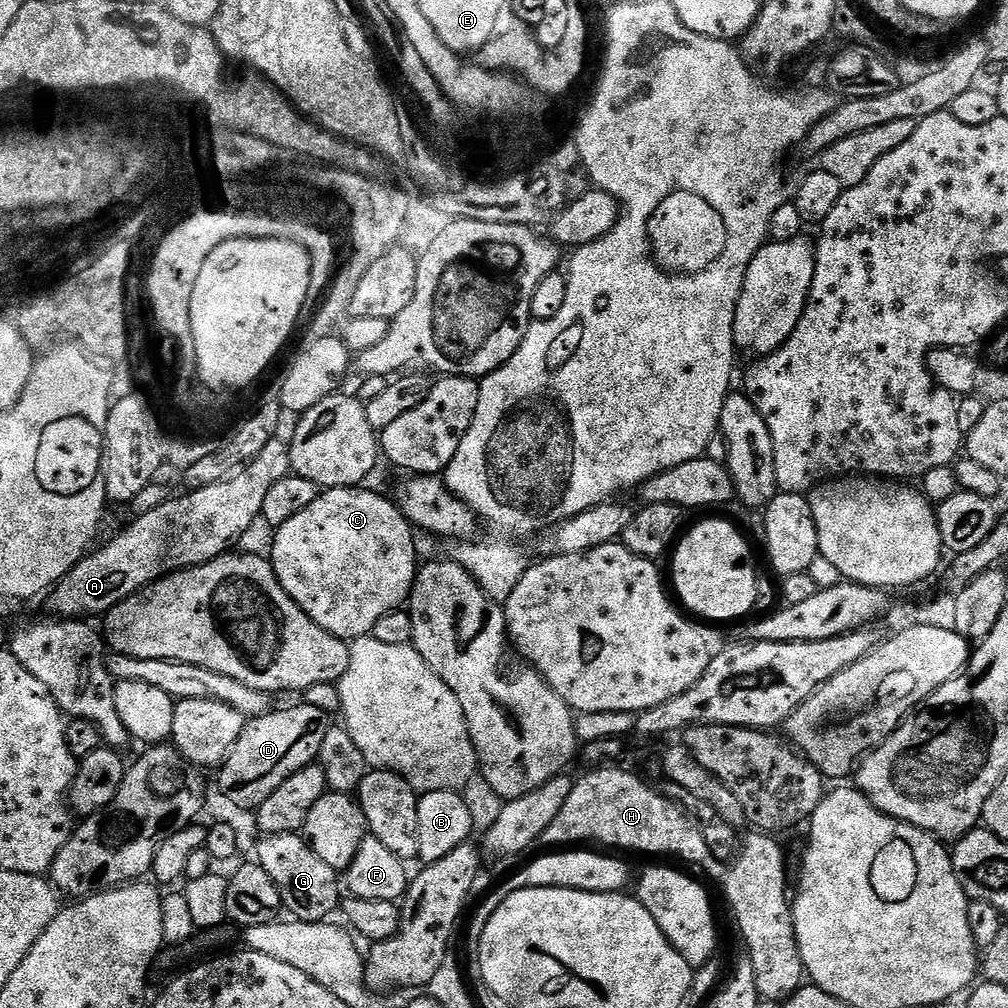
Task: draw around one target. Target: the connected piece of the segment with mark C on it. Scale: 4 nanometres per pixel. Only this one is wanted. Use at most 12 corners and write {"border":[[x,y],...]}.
{"border":[[329,488],[275,529],[272,569],[351,642],[401,607],[414,529],[391,499]]}

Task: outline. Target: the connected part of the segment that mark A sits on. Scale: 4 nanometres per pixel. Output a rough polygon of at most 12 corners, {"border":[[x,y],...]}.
{"border":[[274,438],[214,486],[142,513],[47,593],[92,618],[223,556],[291,472]]}

